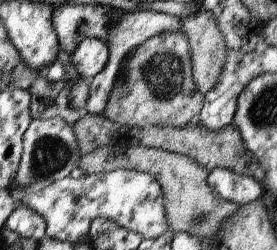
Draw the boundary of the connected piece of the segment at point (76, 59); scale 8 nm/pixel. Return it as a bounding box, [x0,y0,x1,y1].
[70,37,109,80]

